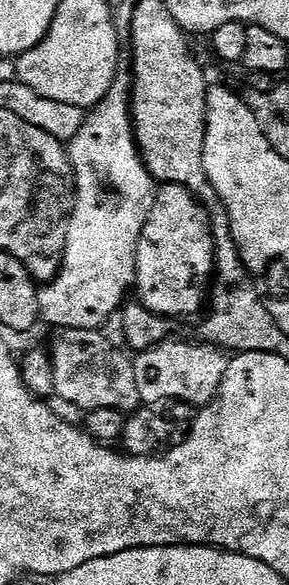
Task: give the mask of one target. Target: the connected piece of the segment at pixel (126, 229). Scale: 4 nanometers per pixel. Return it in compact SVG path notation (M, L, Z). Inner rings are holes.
M119 73L108 96L104 96L104 100L85 115L80 132L68 143L68 153L76 189L72 194L72 209L68 214L66 252L62 255L62 268L54 281L45 283L39 289L38 312L43 323L58 326L62 330L101 331L102 325L123 309L127 301L126 293L129 290L131 293L135 285L138 241L146 223L148 197L156 186L154 178L142 162L138 143L134 141L132 78L129 73Z

